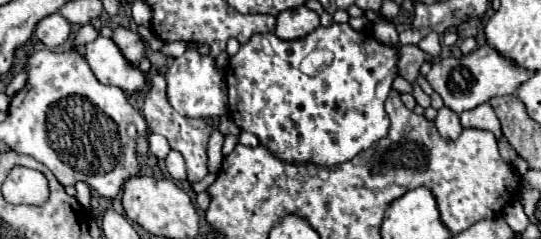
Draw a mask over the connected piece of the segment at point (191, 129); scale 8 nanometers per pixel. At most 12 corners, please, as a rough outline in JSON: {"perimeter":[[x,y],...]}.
{"perimeter":[[155,73],[145,95],[147,133],[159,133],[187,163],[187,181],[207,175],[205,119],[179,115]]}

